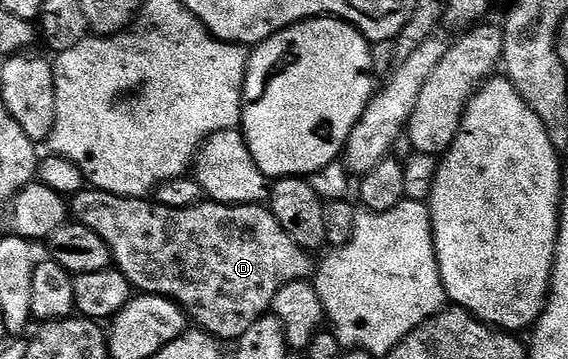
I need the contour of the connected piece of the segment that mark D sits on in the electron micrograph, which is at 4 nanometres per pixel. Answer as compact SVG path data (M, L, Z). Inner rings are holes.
M92 186L71 196L71 216L107 242L113 264L124 274L138 293L166 296L175 301L198 329L218 341L235 342L259 318L272 309L275 294L285 284L309 280L315 272L315 260L279 226L265 204L215 204L202 202L193 208L169 208L153 198L116 196Z

